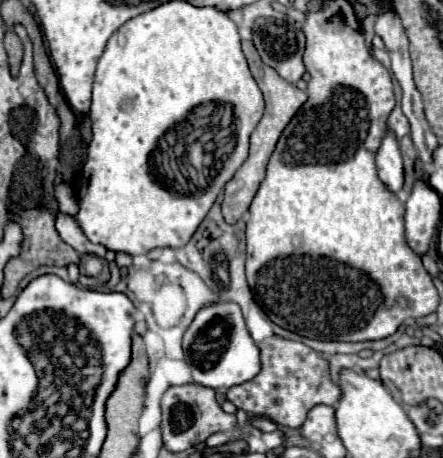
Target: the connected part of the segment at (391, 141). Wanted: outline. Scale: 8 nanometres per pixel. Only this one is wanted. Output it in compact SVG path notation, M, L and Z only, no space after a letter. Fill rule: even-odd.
M389 131L385 133L385 139L377 151L377 173L385 187L399 195L403 189L403 159L395 135Z

